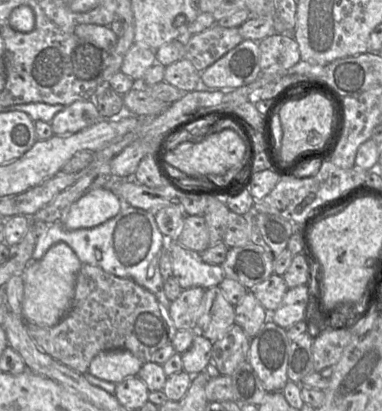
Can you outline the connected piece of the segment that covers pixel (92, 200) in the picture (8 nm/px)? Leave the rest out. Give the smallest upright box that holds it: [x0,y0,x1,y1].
[60,187,123,230]

